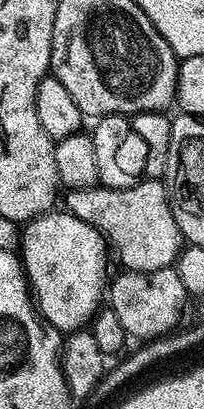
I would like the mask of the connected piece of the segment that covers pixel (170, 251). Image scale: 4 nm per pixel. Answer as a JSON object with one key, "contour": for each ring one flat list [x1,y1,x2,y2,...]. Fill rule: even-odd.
{"contour":[[143,180,123,190,110,190,99,184,88,190,71,190,65,198,65,209,84,220,84,224,99,230,109,249,118,253,127,271,147,274,160,268,171,268,177,263,184,239,176,224,176,216,172,216,165,181]]}

